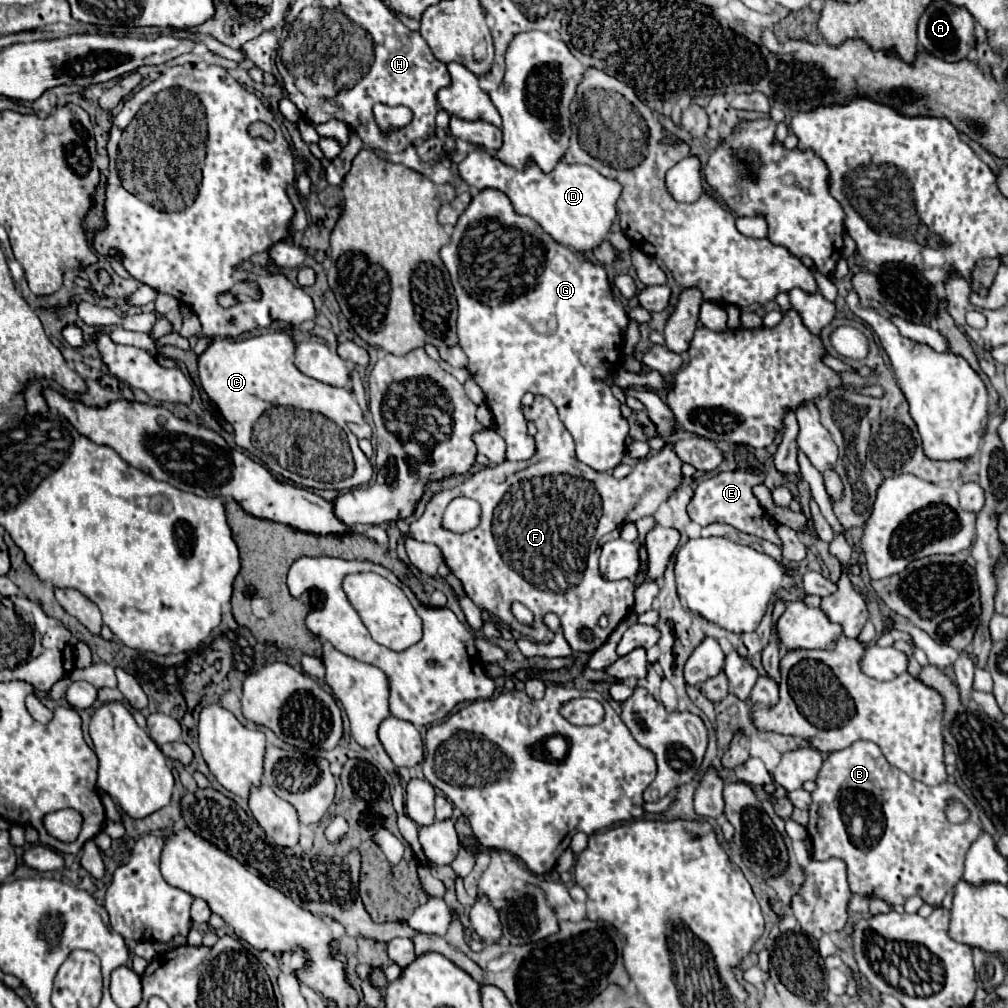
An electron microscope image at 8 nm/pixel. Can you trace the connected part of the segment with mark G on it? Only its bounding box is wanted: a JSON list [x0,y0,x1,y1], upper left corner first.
[440,188,630,472]

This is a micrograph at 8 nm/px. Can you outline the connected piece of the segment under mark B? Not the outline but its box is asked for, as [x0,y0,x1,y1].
[806,742,982,906]

